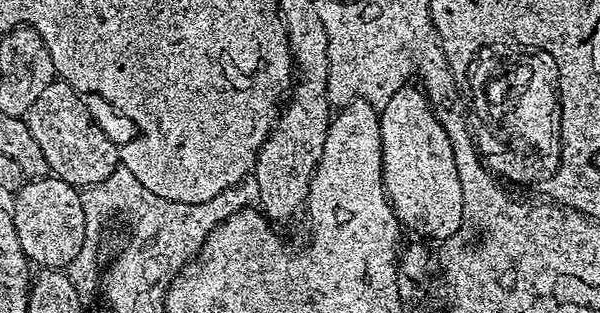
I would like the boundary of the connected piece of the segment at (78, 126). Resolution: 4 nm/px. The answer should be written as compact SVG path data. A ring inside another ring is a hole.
M57 78L50 86L46 86L46 90L42 90L26 117L30 134L34 134L42 154L46 154L49 173L62 182L74 185L78 190L110 178L110 174L114 174L120 164L118 144L100 129L99 122L92 117L84 100L81 93Z

